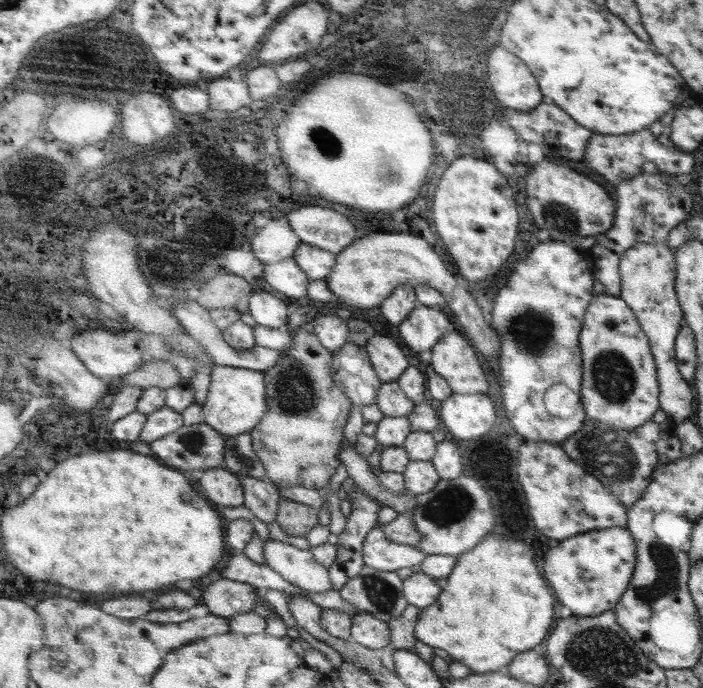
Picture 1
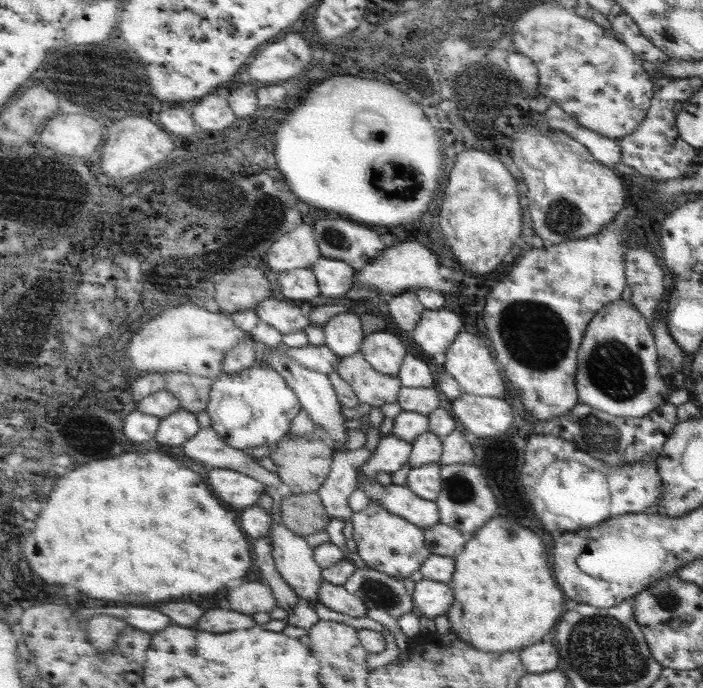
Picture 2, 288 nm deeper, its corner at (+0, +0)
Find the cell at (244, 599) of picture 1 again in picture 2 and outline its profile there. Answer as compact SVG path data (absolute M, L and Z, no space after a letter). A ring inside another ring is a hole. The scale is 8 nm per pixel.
M245 582L245 584L237 584L235 588L229 588L227 602L231 610L249 616L265 614L277 608L277 600L271 592L271 586L265 586L261 582Z

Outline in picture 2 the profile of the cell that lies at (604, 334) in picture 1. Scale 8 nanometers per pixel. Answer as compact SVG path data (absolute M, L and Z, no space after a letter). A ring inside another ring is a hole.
M617 298L597 310L587 324L587 330L581 338L581 346L577 350L577 374L575 374L575 388L577 388L577 402L589 406L591 410L599 410L603 414L615 418L643 418L653 410L661 410L667 406L667 396L671 394L659 374L657 362L657 348L653 334L649 330L649 322L639 314L631 300Z

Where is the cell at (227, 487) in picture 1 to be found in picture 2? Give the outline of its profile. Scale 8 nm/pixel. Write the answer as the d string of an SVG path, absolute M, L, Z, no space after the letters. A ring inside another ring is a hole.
M213 468L209 474L209 488L215 492L217 498L223 498L235 510L247 510L257 506L257 500L265 492L265 484L235 470L221 470Z

